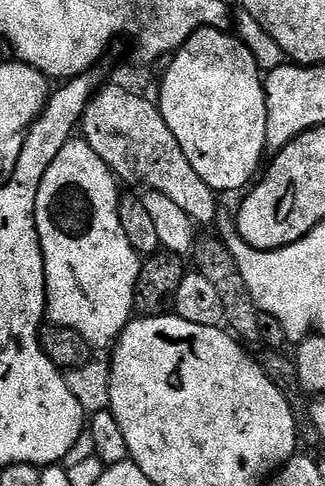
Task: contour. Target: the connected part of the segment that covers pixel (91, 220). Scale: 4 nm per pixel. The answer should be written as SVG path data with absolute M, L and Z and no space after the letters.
M73 138L66 146L62 146L62 150L58 150L58 158L54 158L54 162L50 162L50 170L46 170L46 174L38 186L38 198L36 199L36 229L42 246L44 269L46 270L47 323L70 326L70 330L78 330L78 334L82 334L82 338L86 338L86 342L93 350L111 349L115 345L116 339L124 333L124 328L128 325L129 320L133 319L134 294L142 263L142 257L134 250L134 246L130 246L130 241L127 240L126 234L122 230L122 222L118 218L122 192L121 189L116 189L116 184L118 185L117 177L113 176L111 170L106 166L106 162L102 162L102 158L98 158L94 154L94 150L90 150L90 146L83 138Z

